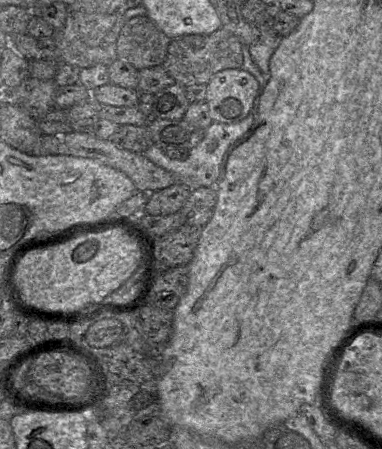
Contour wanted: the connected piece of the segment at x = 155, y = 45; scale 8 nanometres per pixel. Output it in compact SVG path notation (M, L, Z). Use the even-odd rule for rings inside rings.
M147 16L126 21L117 40L117 55L137 70L163 66L171 39Z

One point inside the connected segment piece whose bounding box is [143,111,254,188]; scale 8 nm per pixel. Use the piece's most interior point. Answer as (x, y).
(201, 168)

